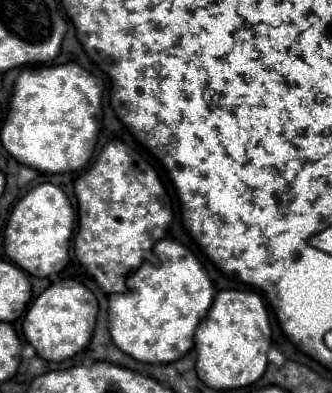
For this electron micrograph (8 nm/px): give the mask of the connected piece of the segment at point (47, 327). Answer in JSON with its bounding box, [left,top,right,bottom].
[23,278,97,361]

